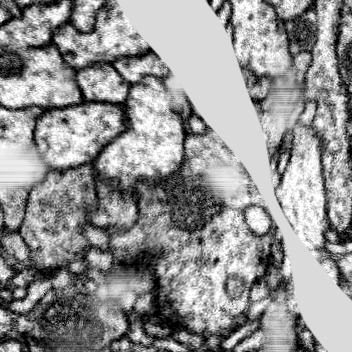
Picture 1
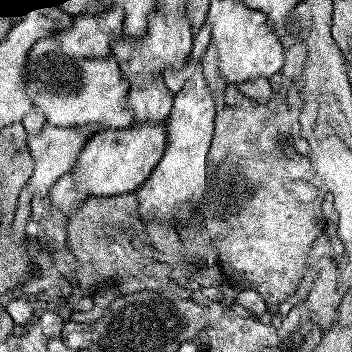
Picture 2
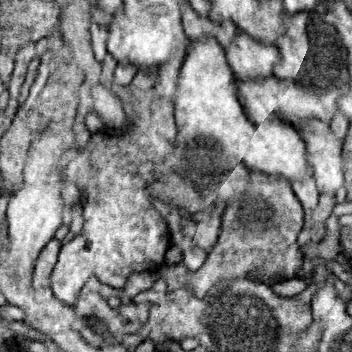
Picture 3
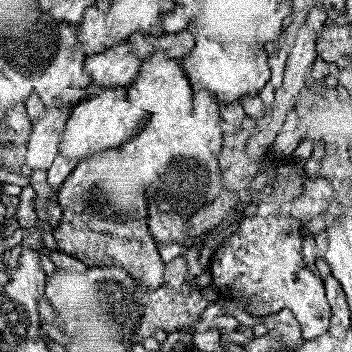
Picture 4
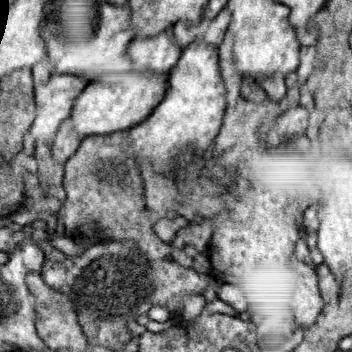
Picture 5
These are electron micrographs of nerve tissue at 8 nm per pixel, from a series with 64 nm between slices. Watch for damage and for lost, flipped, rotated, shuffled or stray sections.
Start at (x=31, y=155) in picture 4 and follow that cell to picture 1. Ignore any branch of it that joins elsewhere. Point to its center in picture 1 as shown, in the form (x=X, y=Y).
(x=10, y=130)

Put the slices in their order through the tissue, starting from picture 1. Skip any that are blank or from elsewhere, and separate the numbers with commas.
1, 2, 5, 3, 4

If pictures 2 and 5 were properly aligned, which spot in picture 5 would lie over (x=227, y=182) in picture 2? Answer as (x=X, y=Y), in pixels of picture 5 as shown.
(x=233, y=166)

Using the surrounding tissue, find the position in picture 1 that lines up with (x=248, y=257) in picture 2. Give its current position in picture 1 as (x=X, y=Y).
(x=192, y=287)

